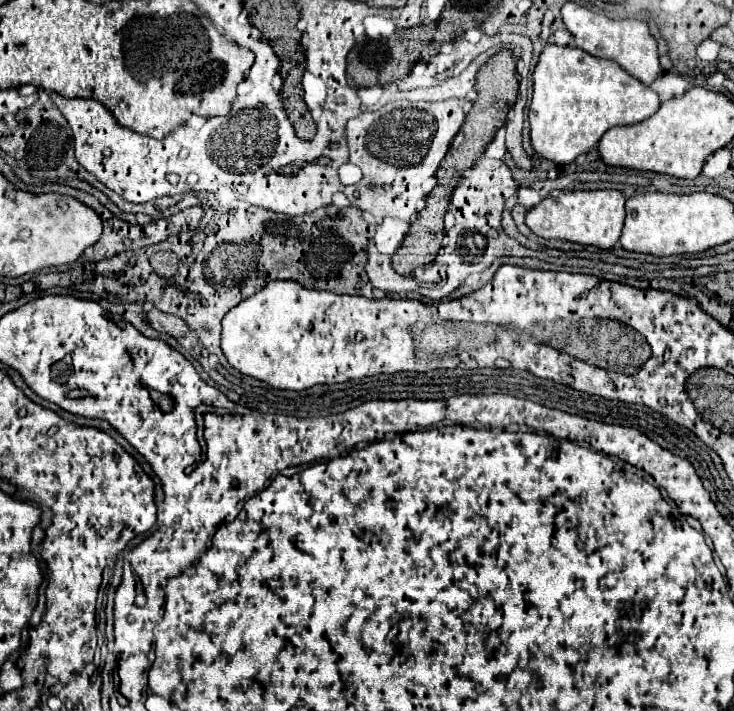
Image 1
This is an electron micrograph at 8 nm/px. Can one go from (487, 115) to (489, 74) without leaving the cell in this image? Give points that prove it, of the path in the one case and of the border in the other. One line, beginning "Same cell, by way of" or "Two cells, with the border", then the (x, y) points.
Same cell, by way of (486, 95)

